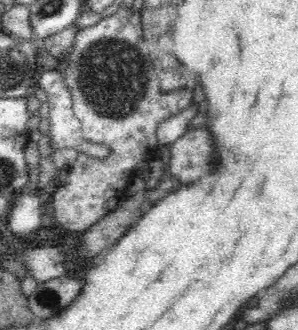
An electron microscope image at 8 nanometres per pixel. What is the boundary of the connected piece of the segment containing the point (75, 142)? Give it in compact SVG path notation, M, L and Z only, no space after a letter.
M45 71L38 79L39 89L45 91L46 100L49 102L49 136L51 136L51 151L55 149L75 149L89 156L95 157L99 160L105 159L110 149L103 143L89 143L89 141L81 140L80 122L75 117L74 111L72 110L72 99L70 98L70 89L66 86L64 80L65 72L61 71Z

